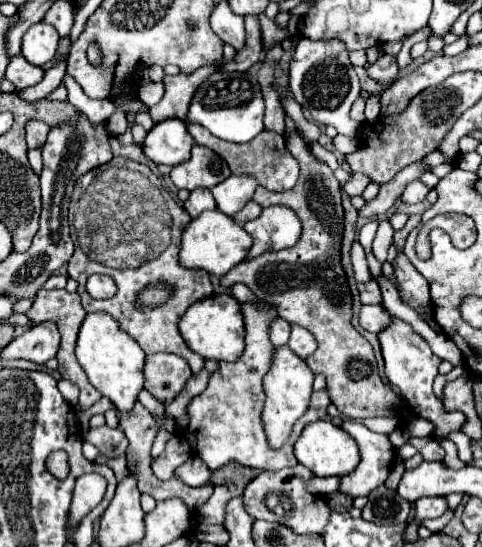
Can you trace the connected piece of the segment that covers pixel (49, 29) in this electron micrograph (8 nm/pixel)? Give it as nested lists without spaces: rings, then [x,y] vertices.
[[[38,22],[22,38],[22,56],[34,66],[44,66],[48,60],[54,58],[58,40],[60,36],[54,26]]]

